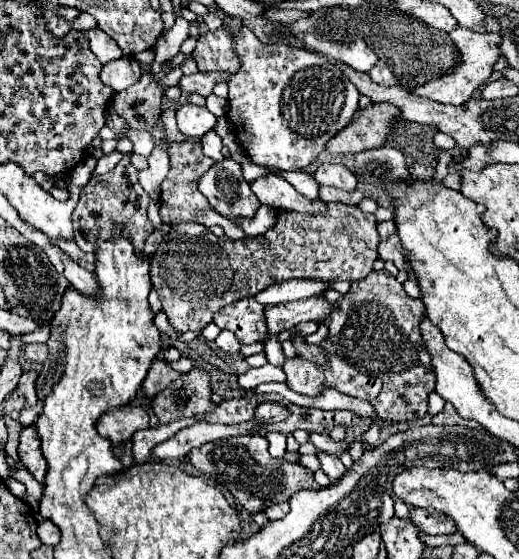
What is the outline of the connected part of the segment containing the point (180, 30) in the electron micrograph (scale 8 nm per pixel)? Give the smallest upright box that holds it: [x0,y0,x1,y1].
[152,17,190,77]

